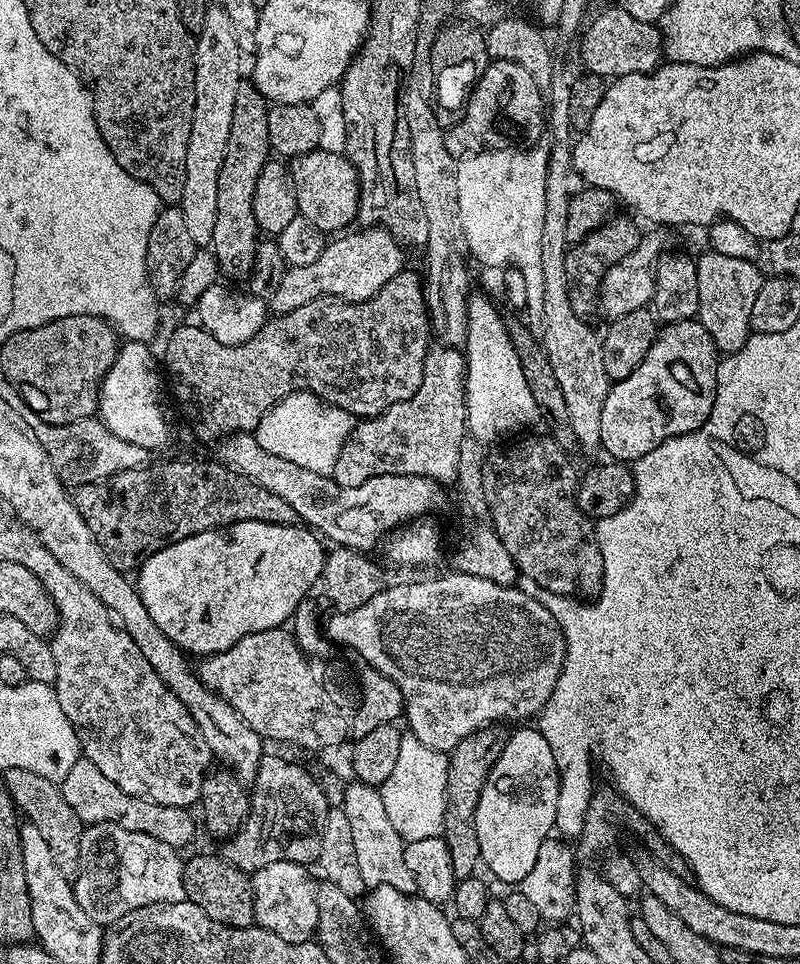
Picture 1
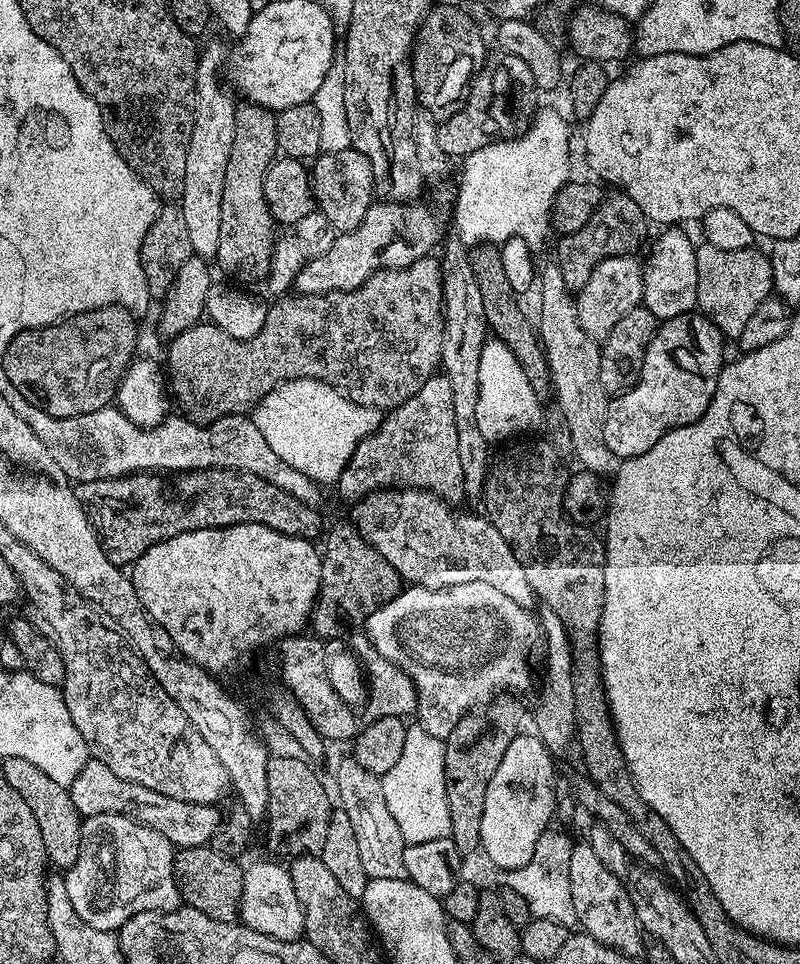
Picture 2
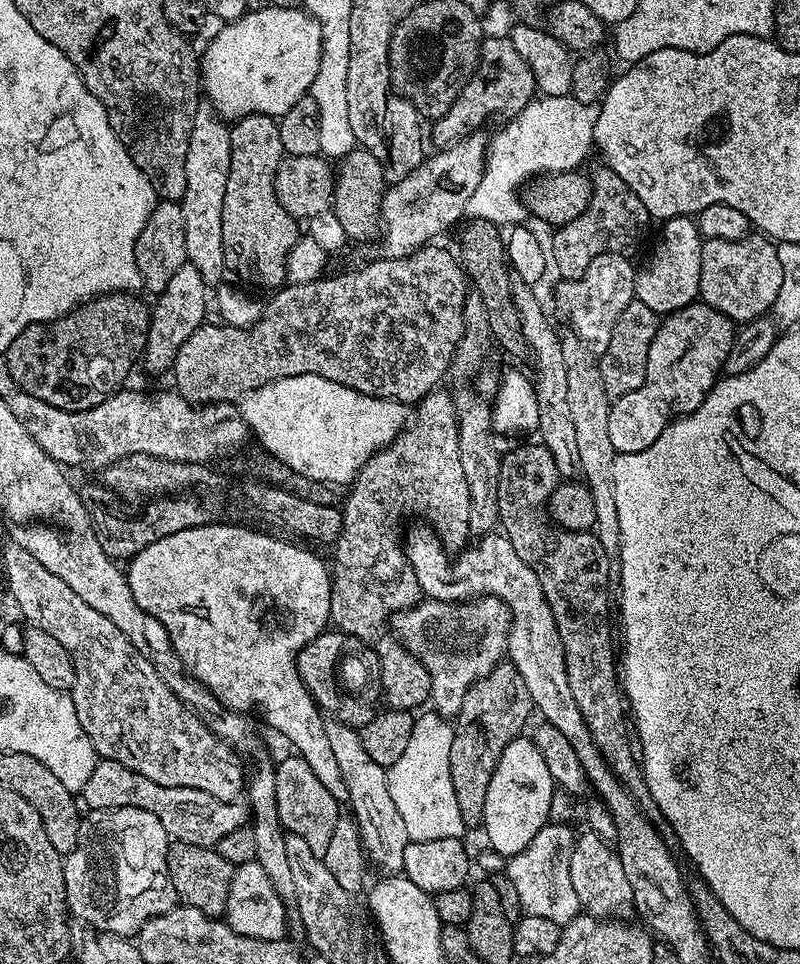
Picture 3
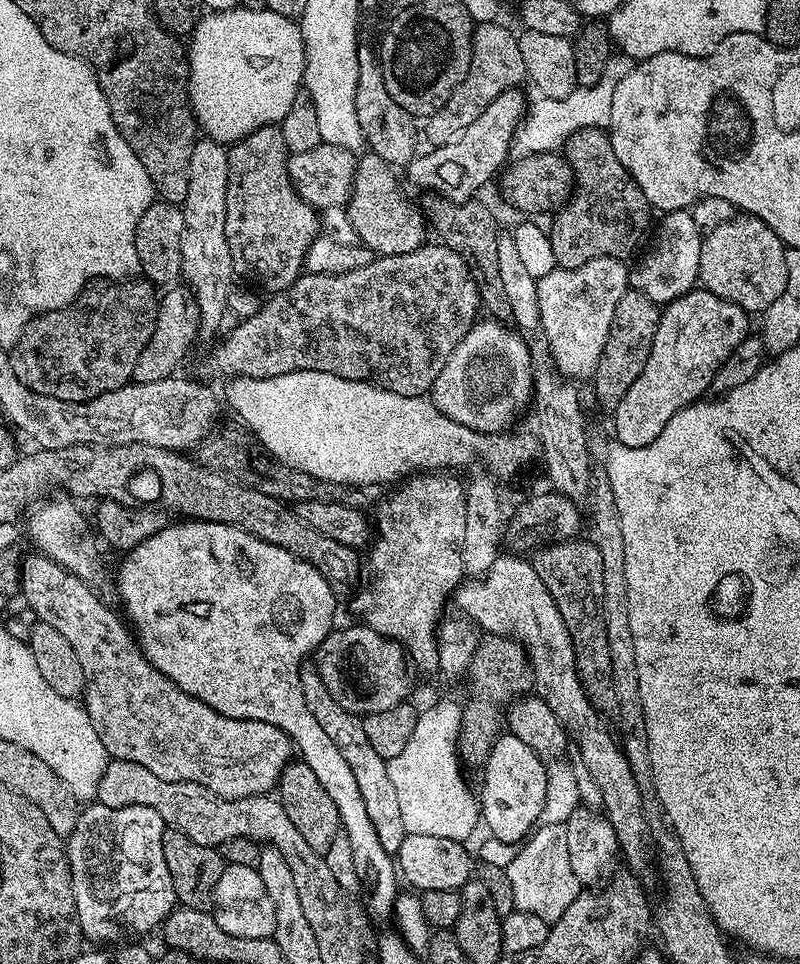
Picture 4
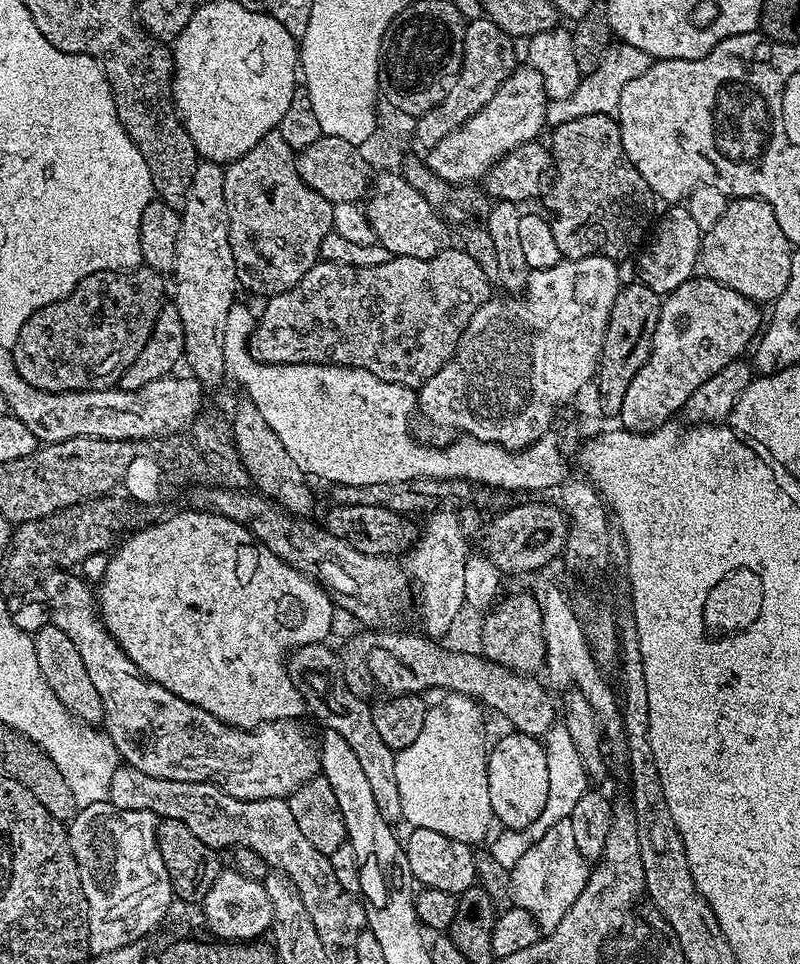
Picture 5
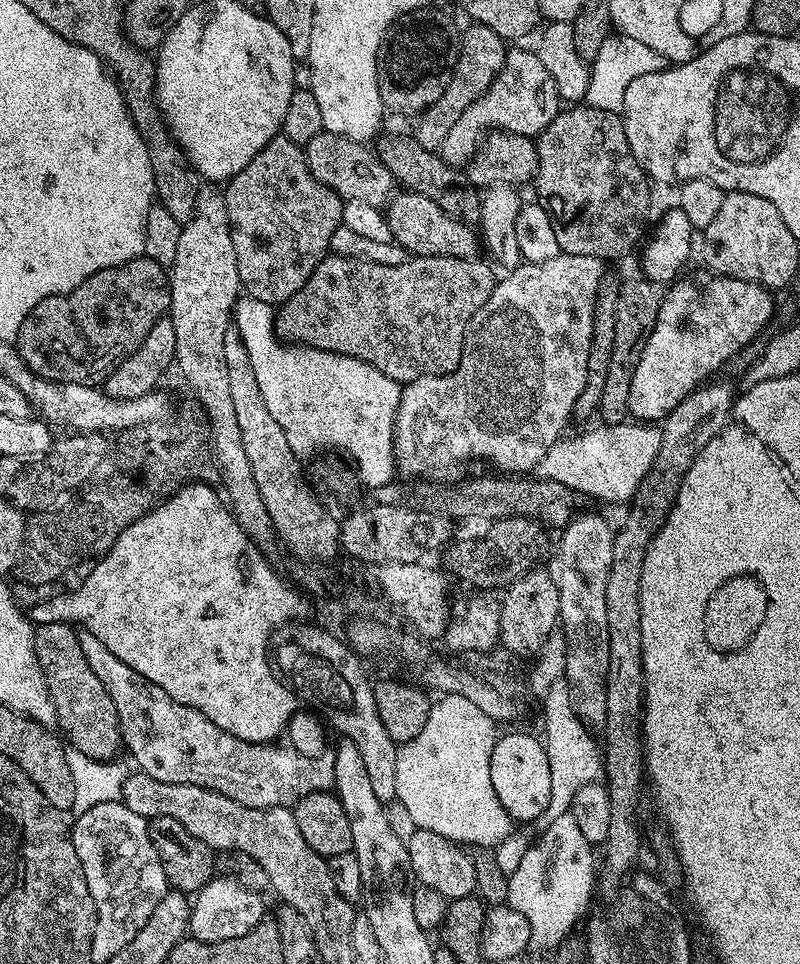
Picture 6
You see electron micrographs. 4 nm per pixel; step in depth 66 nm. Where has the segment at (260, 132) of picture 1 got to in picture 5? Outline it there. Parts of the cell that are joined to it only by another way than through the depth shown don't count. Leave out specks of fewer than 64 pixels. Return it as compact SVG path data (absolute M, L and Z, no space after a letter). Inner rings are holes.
M277 130L266 134L242 158L224 168L224 197L228 215L230 250L234 254L236 278L241 289L267 298L290 290L320 260L322 238L332 231L334 210L332 203L318 190L306 186L296 169L297 153L282 139Z

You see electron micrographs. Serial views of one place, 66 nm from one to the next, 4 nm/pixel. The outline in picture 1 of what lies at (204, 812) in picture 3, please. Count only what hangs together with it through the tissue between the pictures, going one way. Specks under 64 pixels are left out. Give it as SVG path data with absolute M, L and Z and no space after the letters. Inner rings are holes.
M82 758L78 762L74 762L74 766L70 766L70 774L66 774L66 778L59 781L59 786L62 790L62 798L66 798L70 810L74 810L74 814L78 814L78 818L85 826L110 822L122 826L126 830L134 830L138 834L150 834L150 838L158 838L158 842L166 842L166 846L177 850L184 850L184 847L196 836L198 820L197 817L195 820L191 816L193 813L189 809L178 806L162 806L153 800L126 794L118 786L114 786L114 782L110 782L110 778L106 778L106 774L102 774L102 770L98 770L98 766L94 766L94 762L89 760Z

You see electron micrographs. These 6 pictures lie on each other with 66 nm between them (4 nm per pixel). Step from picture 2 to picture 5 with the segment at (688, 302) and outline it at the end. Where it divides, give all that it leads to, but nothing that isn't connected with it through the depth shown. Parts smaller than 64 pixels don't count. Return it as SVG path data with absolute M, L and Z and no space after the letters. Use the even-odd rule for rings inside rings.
M668 206L665 208L668 209L665 210L664 217L660 221L659 219L655 221L639 253L639 256L641 255L639 283L650 286L650 290L657 292L661 298L667 296L669 292L678 290L682 282L693 279L698 268L702 239L702 230L694 223L694 218L690 218L688 207Z

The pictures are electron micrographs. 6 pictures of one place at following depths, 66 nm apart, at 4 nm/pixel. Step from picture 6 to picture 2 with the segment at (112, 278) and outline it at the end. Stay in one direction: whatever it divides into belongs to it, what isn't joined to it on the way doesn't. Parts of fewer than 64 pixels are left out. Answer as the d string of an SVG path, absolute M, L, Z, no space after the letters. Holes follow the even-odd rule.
M111 304L105 308L95 308L89 312L79 312L59 320L56 324L47 324L41 328L27 328L8 344L3 345L2 362L6 366L6 378L22 390L34 406L46 410L46 414L58 418L74 418L78 414L90 414L102 410L113 403L114 393L132 363L136 352L136 324L133 313Z

